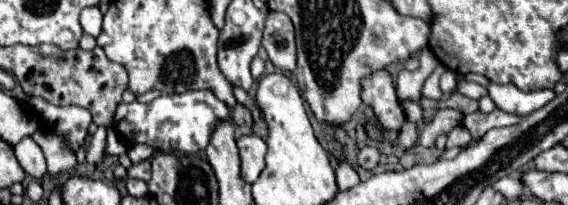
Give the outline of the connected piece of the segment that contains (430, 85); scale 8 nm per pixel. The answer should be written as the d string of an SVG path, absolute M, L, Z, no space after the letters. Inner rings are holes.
M439 63L437 68L434 70L434 72L428 77L428 79L425 81L423 89L422 89L422 96L429 98L429 99L441 99L443 93L440 91L439 87L439 80L446 70L446 67L442 65L442 63Z

